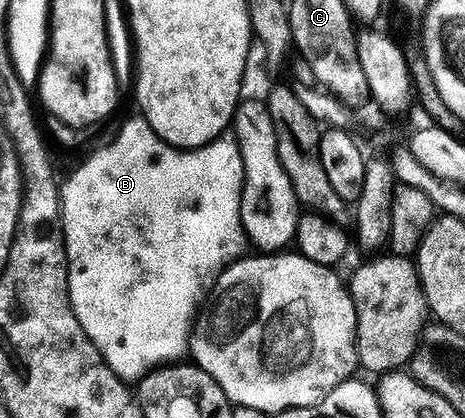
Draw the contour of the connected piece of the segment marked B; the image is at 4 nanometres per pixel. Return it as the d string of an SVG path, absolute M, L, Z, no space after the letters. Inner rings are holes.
M136 118L136 120L127 120L119 128L119 133L115 136L115 141L112 142L108 148L99 148L71 177L66 181L62 181L61 187L59 189L59 203L61 205L61 223L63 226L63 245L67 251L67 256L65 259L65 283L67 289L69 290L69 298L71 299L71 314L77 318L80 329L87 335L87 339L93 342L93 346L98 350L99 353L103 355L104 364L111 367L111 371L119 375L120 380L124 382L139 382L146 376L149 370L158 369L160 366L170 365L172 362L178 361L179 356L188 351L189 348L189 337L192 335L193 326L191 328L191 319L195 316L195 311L199 308L199 299L203 295L207 296L209 289L215 283L218 278L219 273L223 271L225 267L234 263L240 257L248 251L249 241L247 239L247 233L243 230L243 219L239 211L241 210L241 194L243 193L243 159L239 153L239 147L236 146L234 139L231 138L216 138L208 142L208 144L203 144L199 148L175 148L171 144L166 144L160 136L153 131L149 125L147 125L146 120L142 118Z

